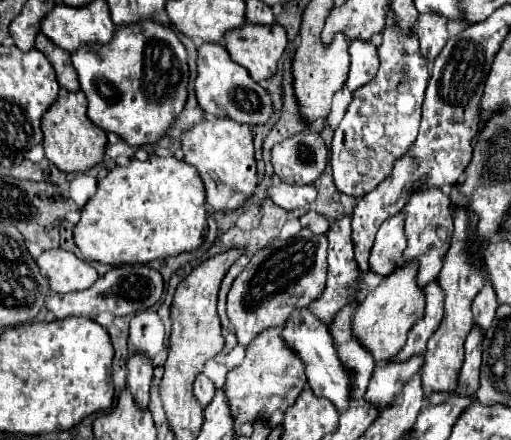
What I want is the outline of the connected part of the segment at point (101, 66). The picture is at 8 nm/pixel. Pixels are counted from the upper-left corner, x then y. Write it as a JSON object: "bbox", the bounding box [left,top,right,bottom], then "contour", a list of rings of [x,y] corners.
{"bbox":[72,20,186,146],"contour":[[[154,20],[116,26],[110,44],[82,44],[72,52],[72,66],[88,100],[88,118],[102,130],[118,134],[130,146],[156,142],[184,110],[186,50],[170,26]]]}

